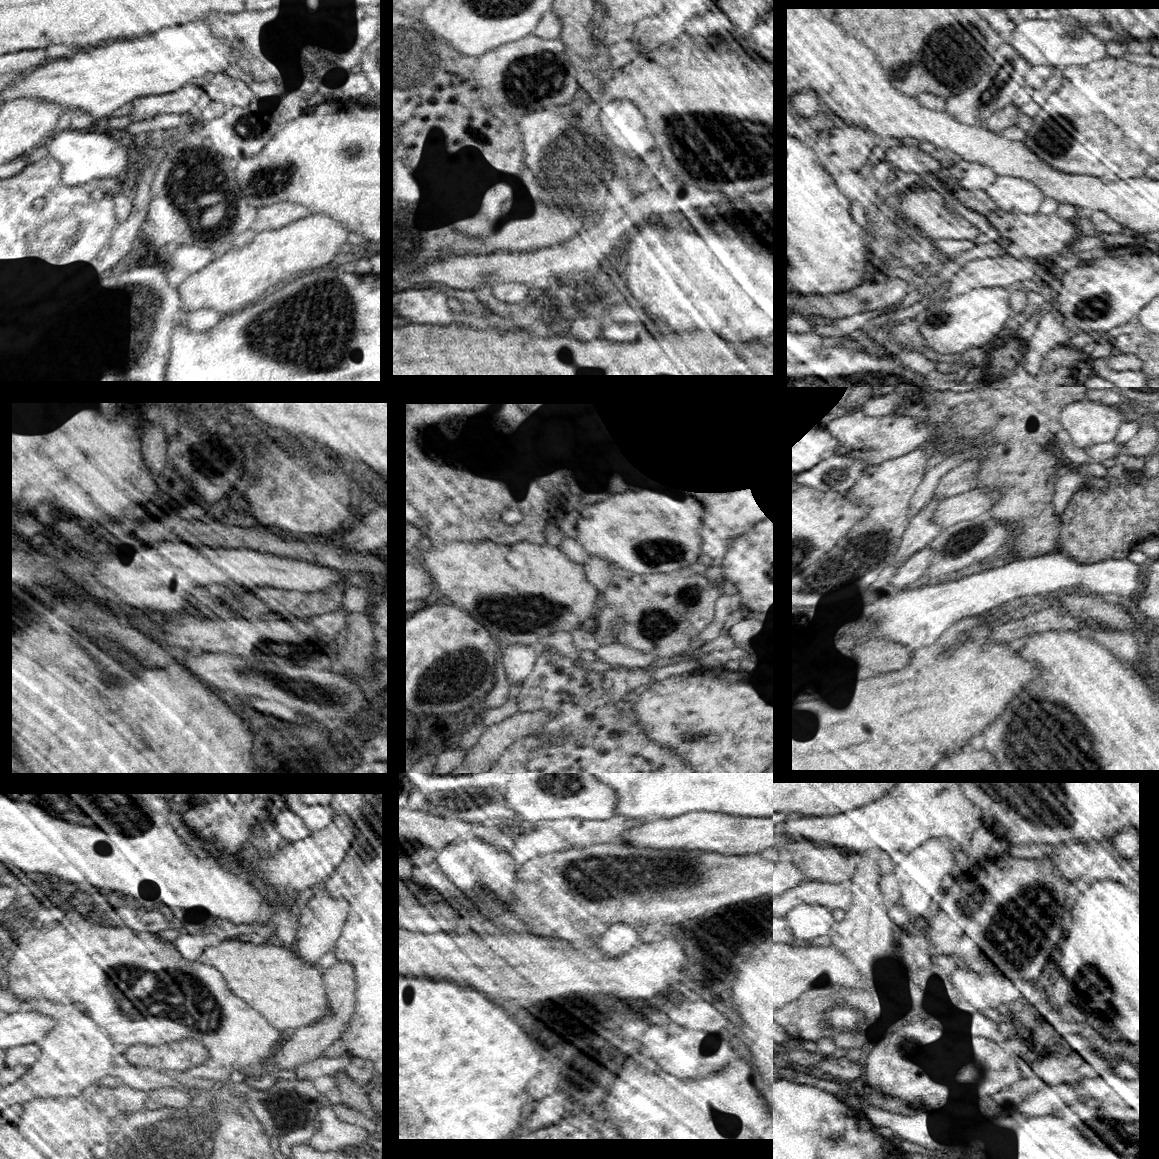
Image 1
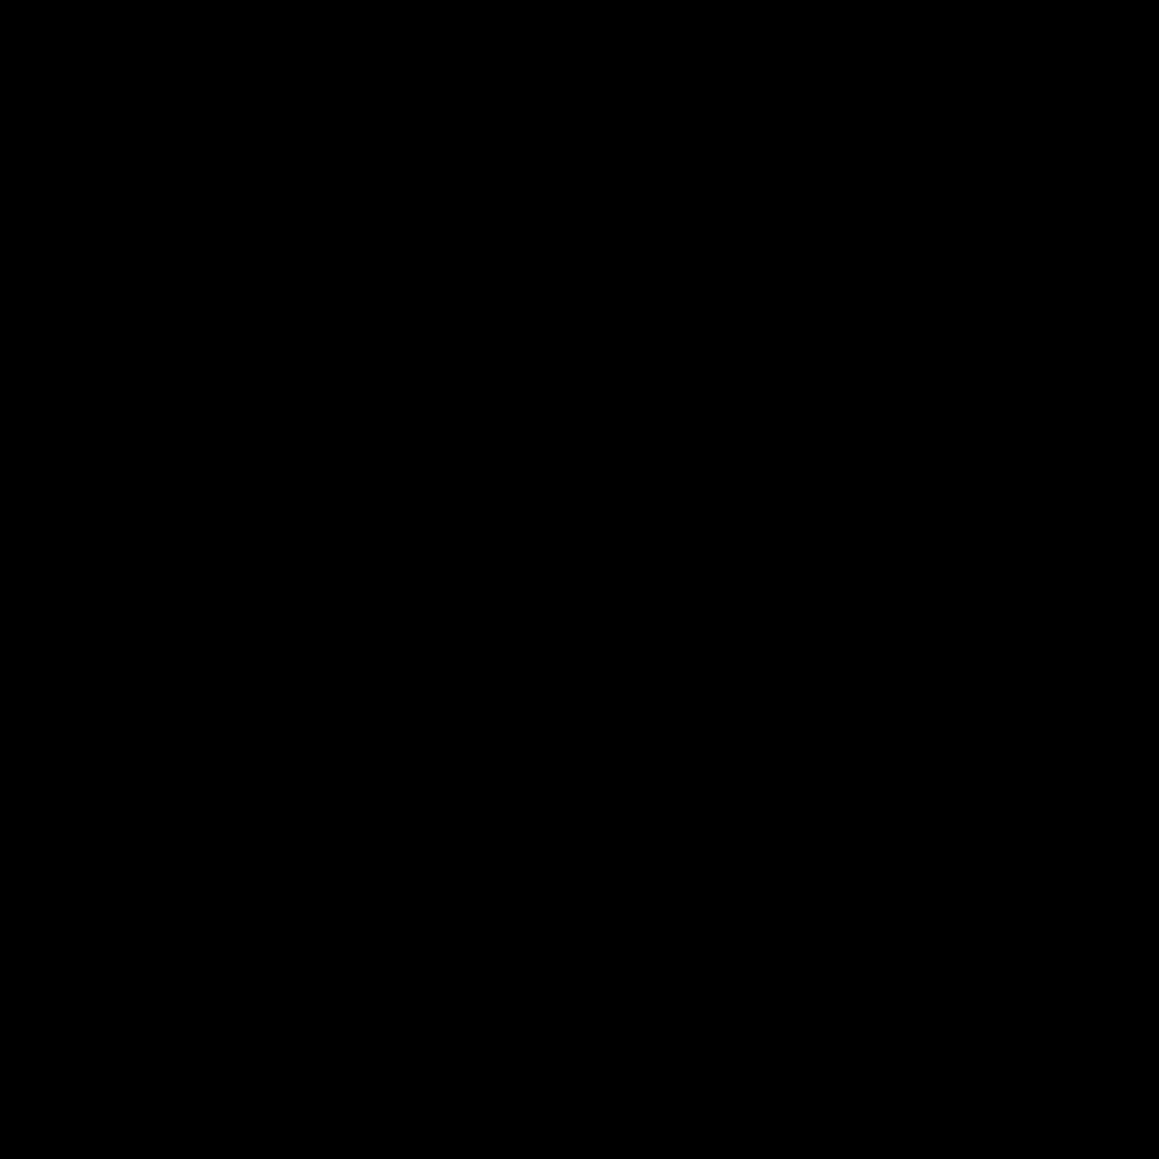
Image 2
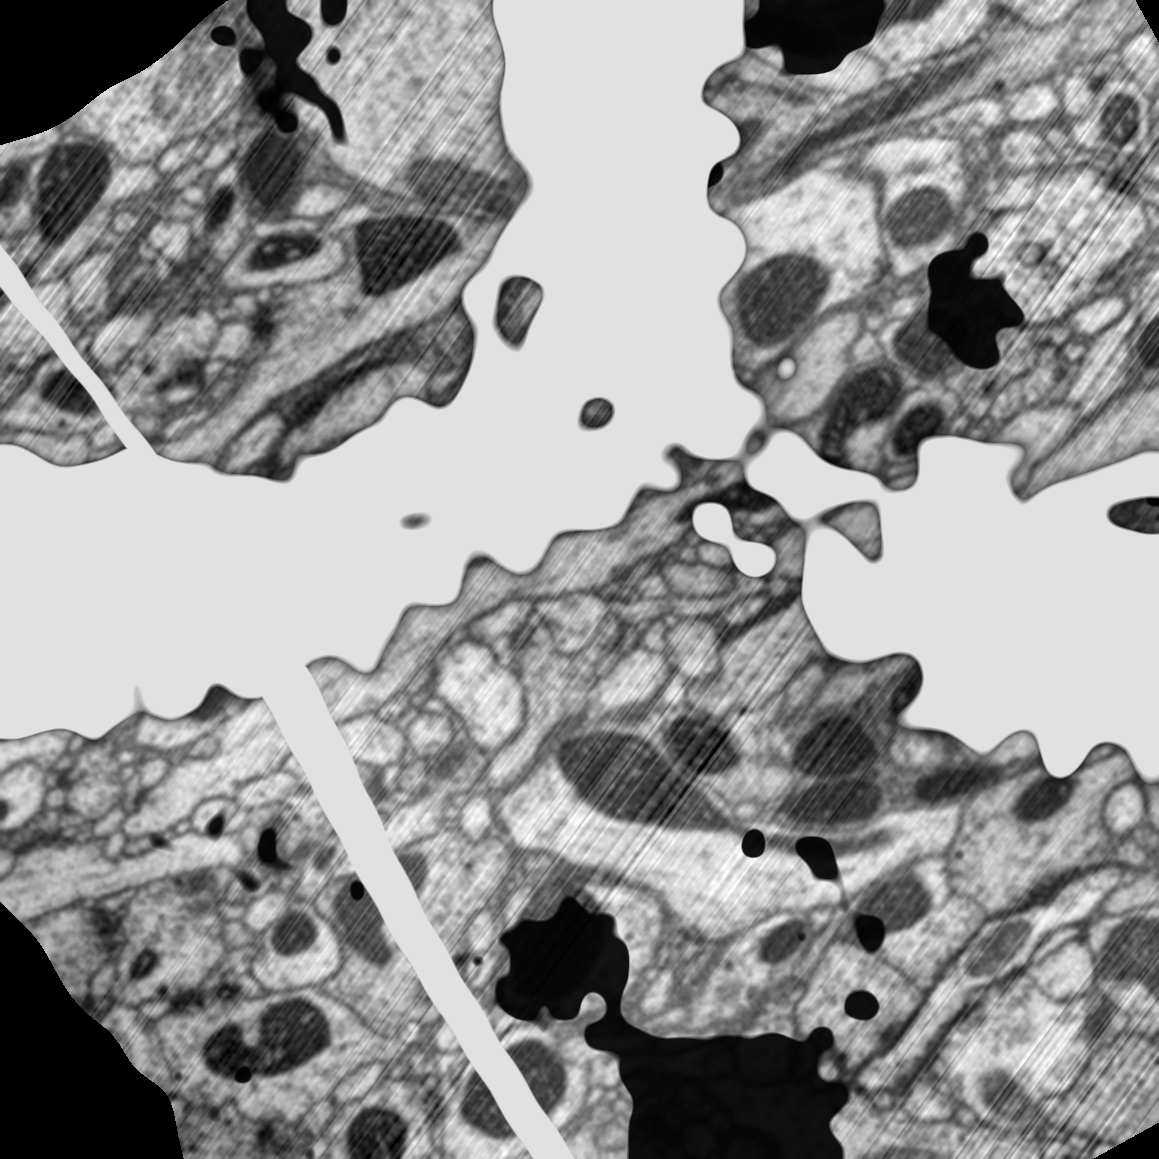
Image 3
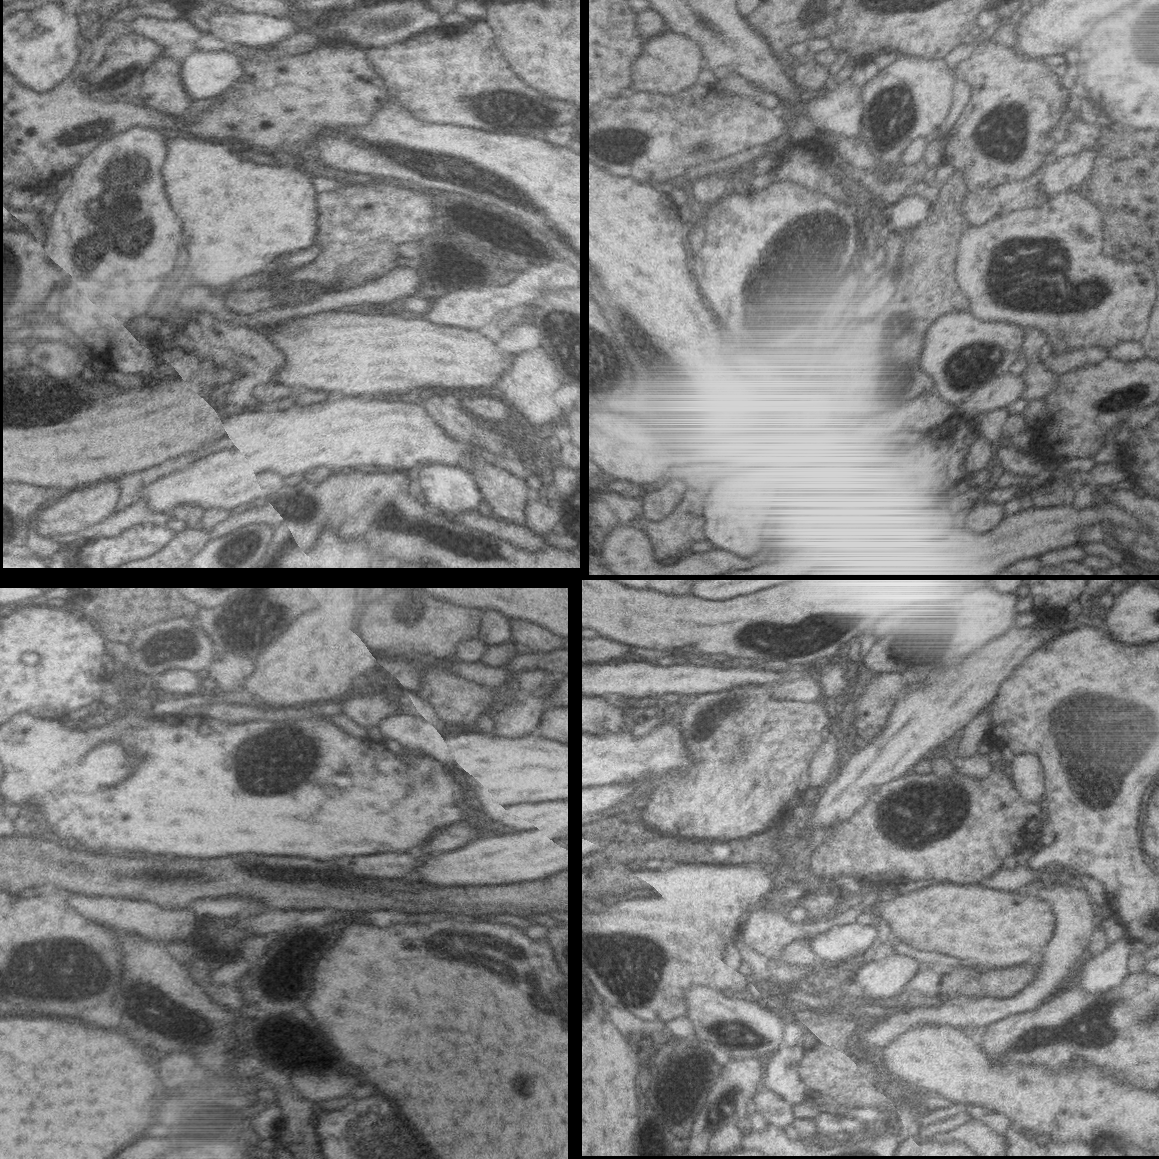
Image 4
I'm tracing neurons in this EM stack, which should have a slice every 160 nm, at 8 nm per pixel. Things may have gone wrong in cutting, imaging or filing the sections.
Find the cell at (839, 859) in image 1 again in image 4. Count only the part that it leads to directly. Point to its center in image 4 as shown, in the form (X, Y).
(506, 495)

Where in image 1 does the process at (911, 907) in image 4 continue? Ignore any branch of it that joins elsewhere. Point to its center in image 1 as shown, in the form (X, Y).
(286, 992)

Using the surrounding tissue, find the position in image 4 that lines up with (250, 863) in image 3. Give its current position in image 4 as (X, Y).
(970, 457)

